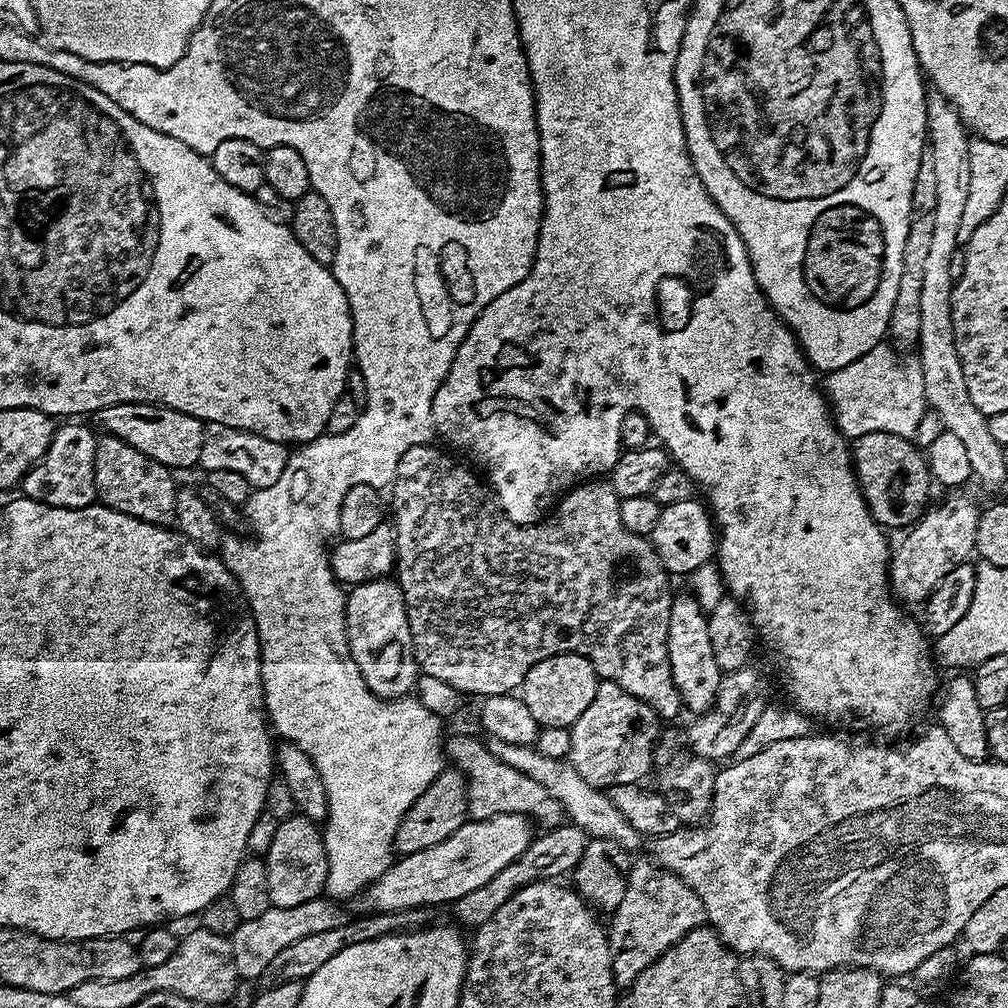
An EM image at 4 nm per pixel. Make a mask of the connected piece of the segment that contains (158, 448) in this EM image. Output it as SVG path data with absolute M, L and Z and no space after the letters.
M115 404L94 413L95 427L101 433L122 438L134 450L142 450L146 458L164 464L167 468L196 468L200 462L200 451L204 441L205 421L197 416L165 408L163 404Z

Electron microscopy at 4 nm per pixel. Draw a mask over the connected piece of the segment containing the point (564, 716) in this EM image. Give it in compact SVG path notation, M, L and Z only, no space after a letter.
M567 652L546 658L529 670L522 685L522 699L540 726L571 729L572 723L582 718L582 710L594 702L597 683L592 663L585 656Z

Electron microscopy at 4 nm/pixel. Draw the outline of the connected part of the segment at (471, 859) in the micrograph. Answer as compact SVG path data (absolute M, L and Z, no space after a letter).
M505 812L476 818L466 822L450 838L409 856L400 856L373 884L368 885L358 897L359 910L364 914L396 912L407 908L447 905L449 902L486 886L498 870L506 870L526 850L534 838L533 825L526 816Z

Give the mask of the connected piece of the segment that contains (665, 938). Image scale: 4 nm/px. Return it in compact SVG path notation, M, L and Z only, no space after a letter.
M645 858L637 864L635 861L629 867L627 877L626 894L622 894L622 902L618 902L616 911L611 913L612 929L609 927L606 932L613 951L612 983L620 990L631 988L638 974L642 974L642 970L649 968L666 950L673 948L683 936L701 927L706 920L702 898L698 898L698 894L694 894L694 890L680 876L667 872L651 859Z

